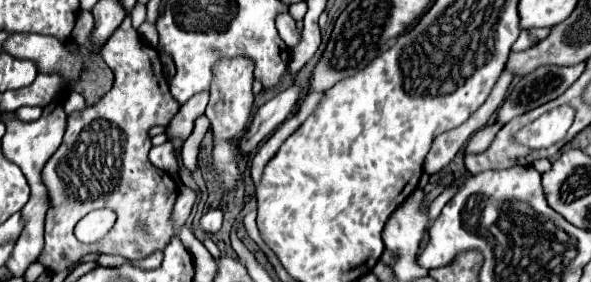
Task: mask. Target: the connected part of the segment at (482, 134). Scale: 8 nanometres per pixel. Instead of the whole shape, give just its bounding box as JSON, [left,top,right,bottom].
[465,123,501,153]

